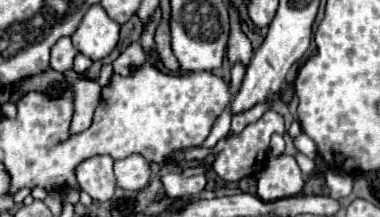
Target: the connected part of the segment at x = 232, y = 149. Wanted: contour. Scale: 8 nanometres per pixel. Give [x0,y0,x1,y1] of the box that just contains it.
[213,110,285,182]

